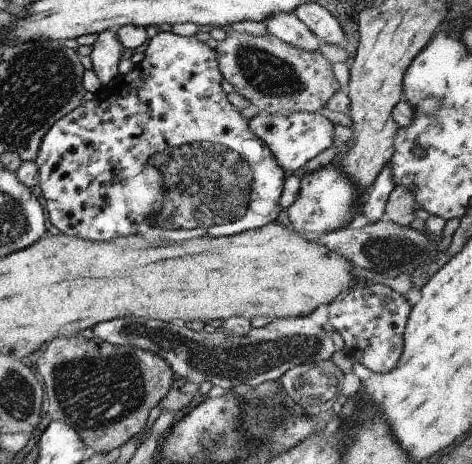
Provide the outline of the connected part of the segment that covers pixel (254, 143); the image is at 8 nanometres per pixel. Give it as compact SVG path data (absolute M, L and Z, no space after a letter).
M171 31L158 32L145 44L143 59L135 69L126 75L117 74L113 80L98 90L93 99L76 106L71 112L59 118L42 136L34 163L37 166L37 184L42 192L43 207L47 210L50 225L55 226L60 233L72 237L88 241L107 241L133 234L139 234L149 240L231 236L273 223L282 209L279 206L279 197L285 173L277 166L269 148L249 130L246 120L227 100L225 92L221 89L222 76L217 68L214 50L195 37L182 37Z

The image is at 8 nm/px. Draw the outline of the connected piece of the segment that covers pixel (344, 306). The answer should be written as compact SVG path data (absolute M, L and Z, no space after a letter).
M365 282L347 291L344 298L335 300L326 306L328 324L335 332L339 332L343 340L342 350L355 362L360 362L365 368L376 373L386 373L396 368L401 348L403 348L404 326L410 313L409 304L391 287L381 283Z

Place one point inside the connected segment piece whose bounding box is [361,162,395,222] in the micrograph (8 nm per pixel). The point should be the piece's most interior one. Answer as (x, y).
(372, 208)

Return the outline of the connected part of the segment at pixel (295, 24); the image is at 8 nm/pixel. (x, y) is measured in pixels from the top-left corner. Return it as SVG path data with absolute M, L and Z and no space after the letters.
M293 13L273 14L273 16L265 18L263 24L266 26L267 33L272 34L285 44L291 44L305 52L319 51L318 48L322 40L319 40Z

